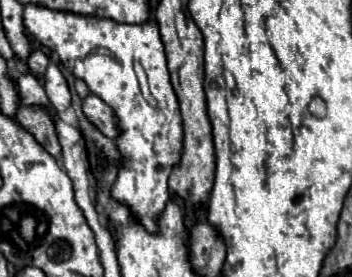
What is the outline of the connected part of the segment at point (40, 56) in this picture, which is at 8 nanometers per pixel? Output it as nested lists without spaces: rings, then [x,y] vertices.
[[[31,42],[31,54],[27,58],[27,66],[31,68],[31,72],[35,72],[37,78],[43,78],[45,68],[47,68],[47,62],[49,62],[47,60],[47,54],[35,42]]]

